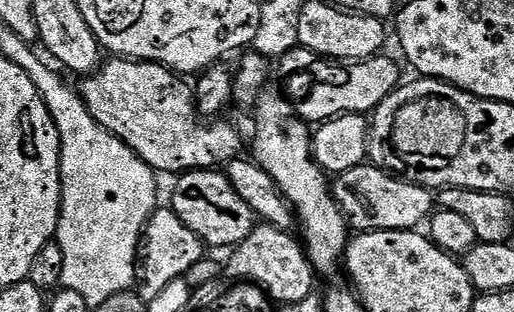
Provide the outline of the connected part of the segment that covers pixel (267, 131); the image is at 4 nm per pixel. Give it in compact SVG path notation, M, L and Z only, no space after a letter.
M272 101L268 109L264 105L257 107L256 134L252 137L252 149L256 152L254 160L270 179L274 179L295 209L297 220L301 220L304 227L302 244L312 268L324 275L334 272L339 265L341 268L350 240L350 226L344 210L332 196L329 174L320 168L312 155L313 130L309 122L296 116L293 106L285 101Z

